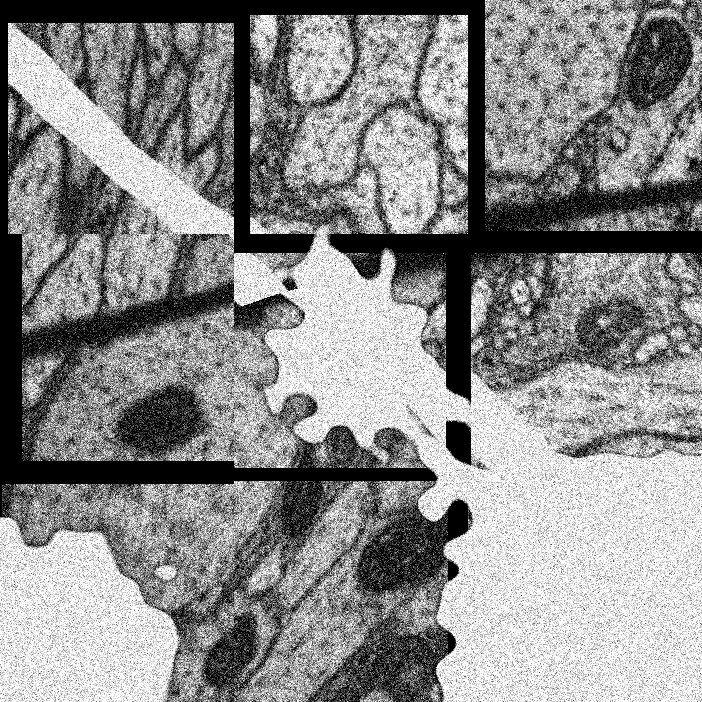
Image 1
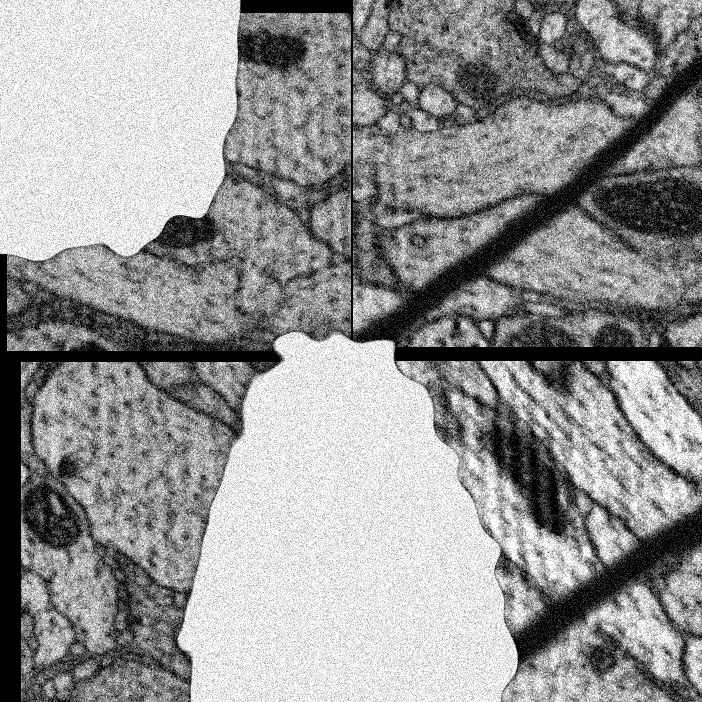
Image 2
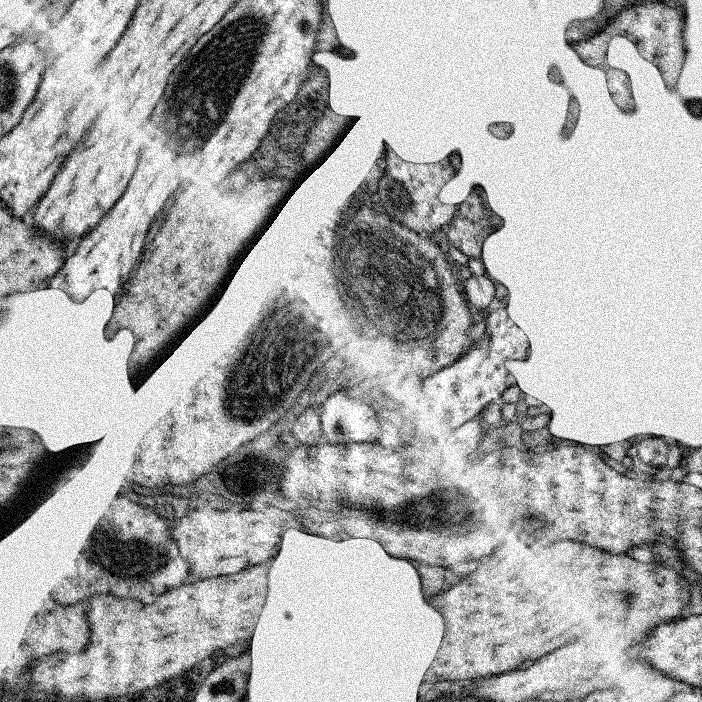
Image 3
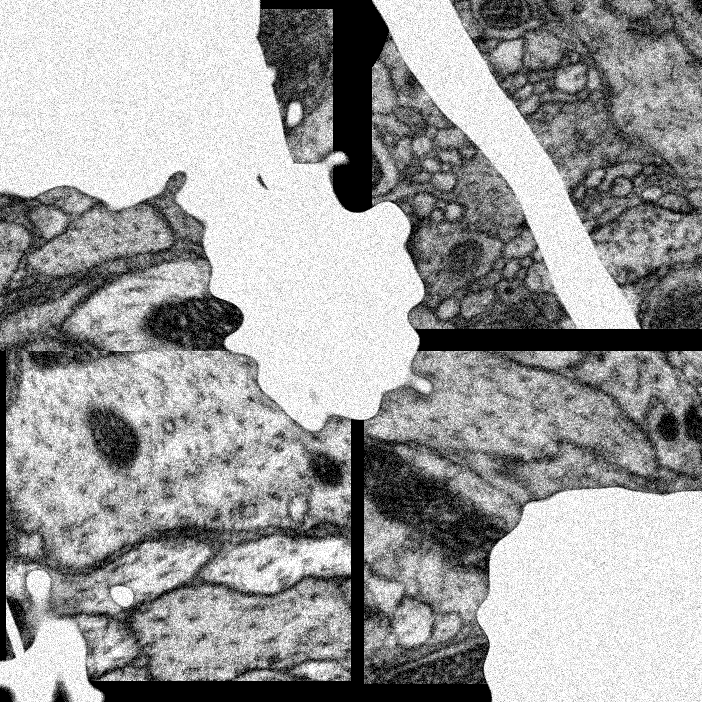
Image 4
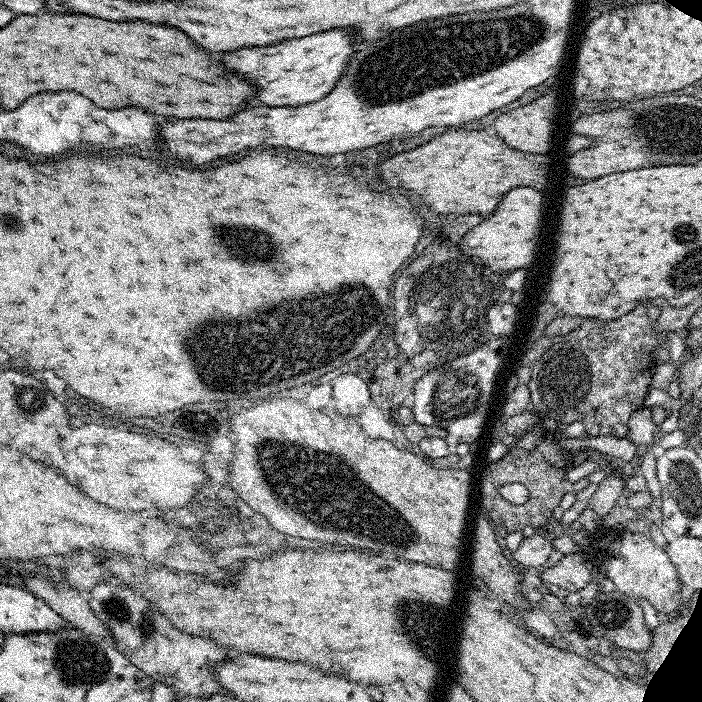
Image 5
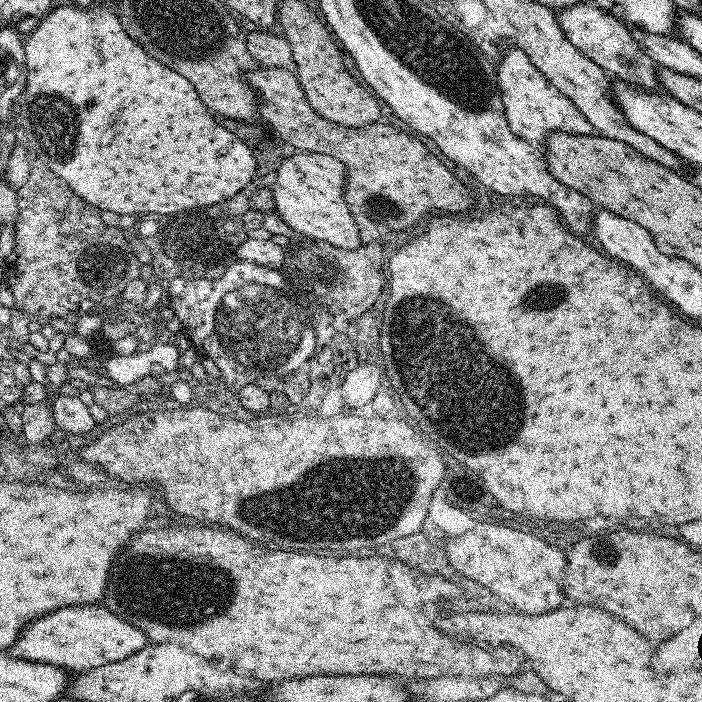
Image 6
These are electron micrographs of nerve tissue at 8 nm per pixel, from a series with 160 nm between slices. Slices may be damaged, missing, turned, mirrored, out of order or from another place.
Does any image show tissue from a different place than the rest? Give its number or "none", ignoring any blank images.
none

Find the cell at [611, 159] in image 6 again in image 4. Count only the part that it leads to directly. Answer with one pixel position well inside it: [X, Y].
[232, 635]

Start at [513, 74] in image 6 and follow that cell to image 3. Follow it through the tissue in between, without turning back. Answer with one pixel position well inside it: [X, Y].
[104, 164]

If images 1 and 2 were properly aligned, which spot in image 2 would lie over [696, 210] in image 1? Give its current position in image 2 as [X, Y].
[374, 3]

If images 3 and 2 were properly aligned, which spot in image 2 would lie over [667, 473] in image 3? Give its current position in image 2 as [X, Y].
[420, 119]

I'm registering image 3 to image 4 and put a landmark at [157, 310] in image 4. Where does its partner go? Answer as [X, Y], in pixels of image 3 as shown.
[294, 17]

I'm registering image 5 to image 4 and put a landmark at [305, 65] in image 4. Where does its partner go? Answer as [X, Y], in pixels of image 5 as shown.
[423, 288]

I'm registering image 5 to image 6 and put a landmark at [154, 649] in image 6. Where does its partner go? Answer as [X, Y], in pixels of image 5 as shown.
[422, 687]

